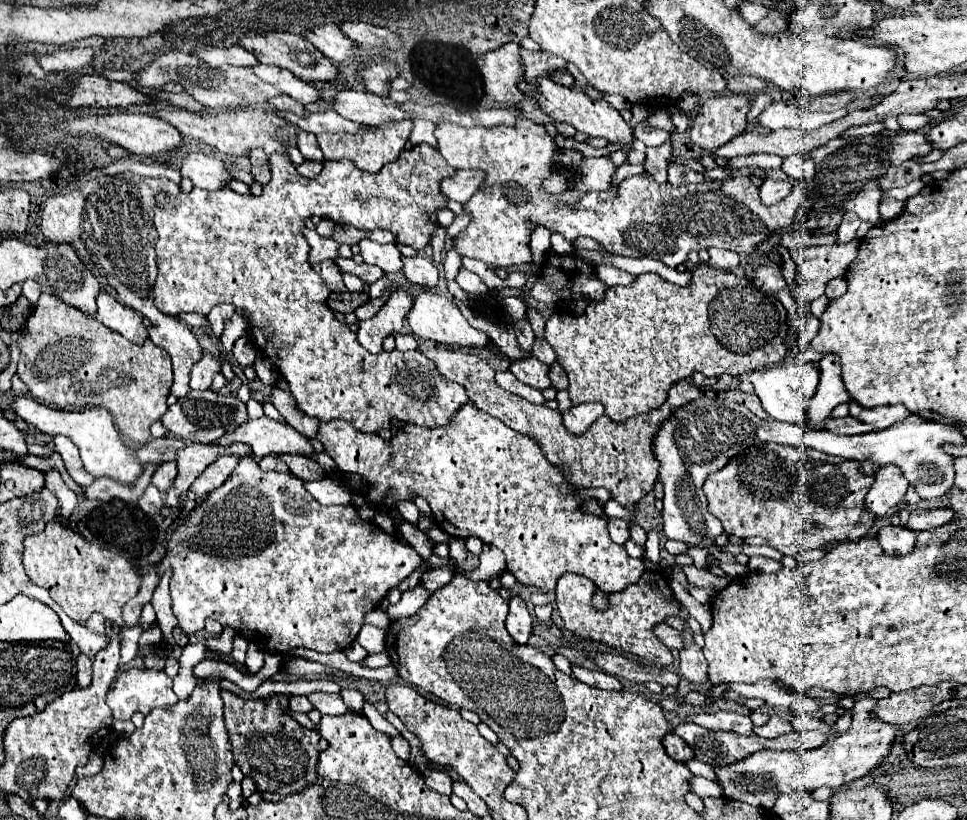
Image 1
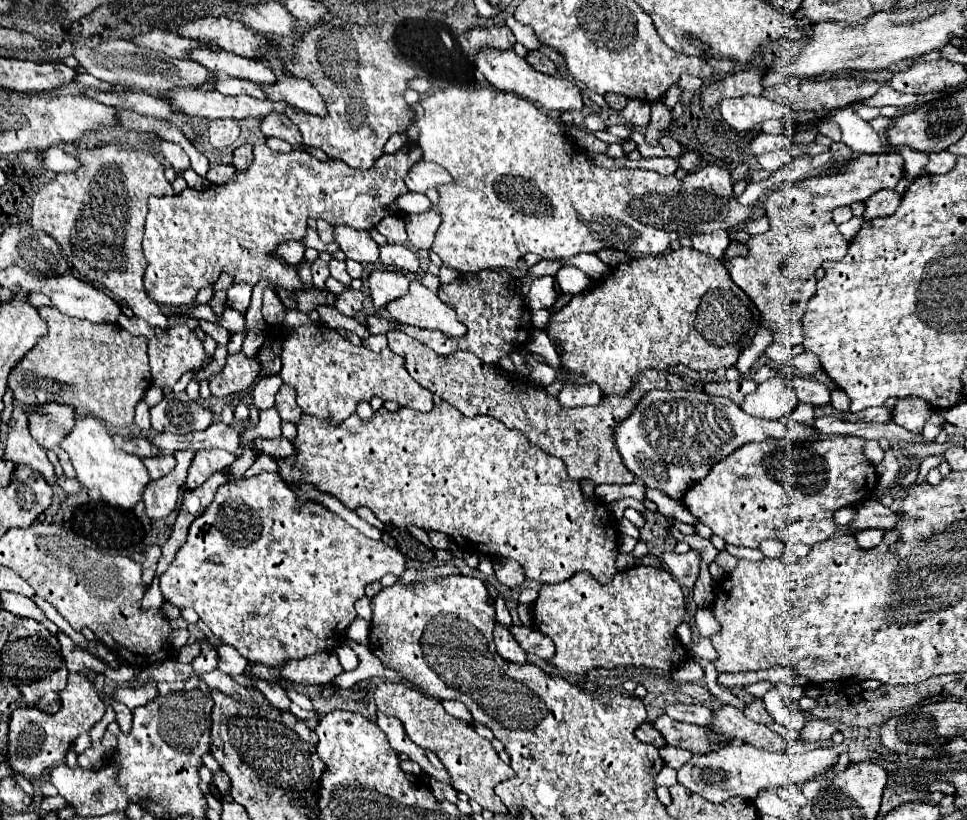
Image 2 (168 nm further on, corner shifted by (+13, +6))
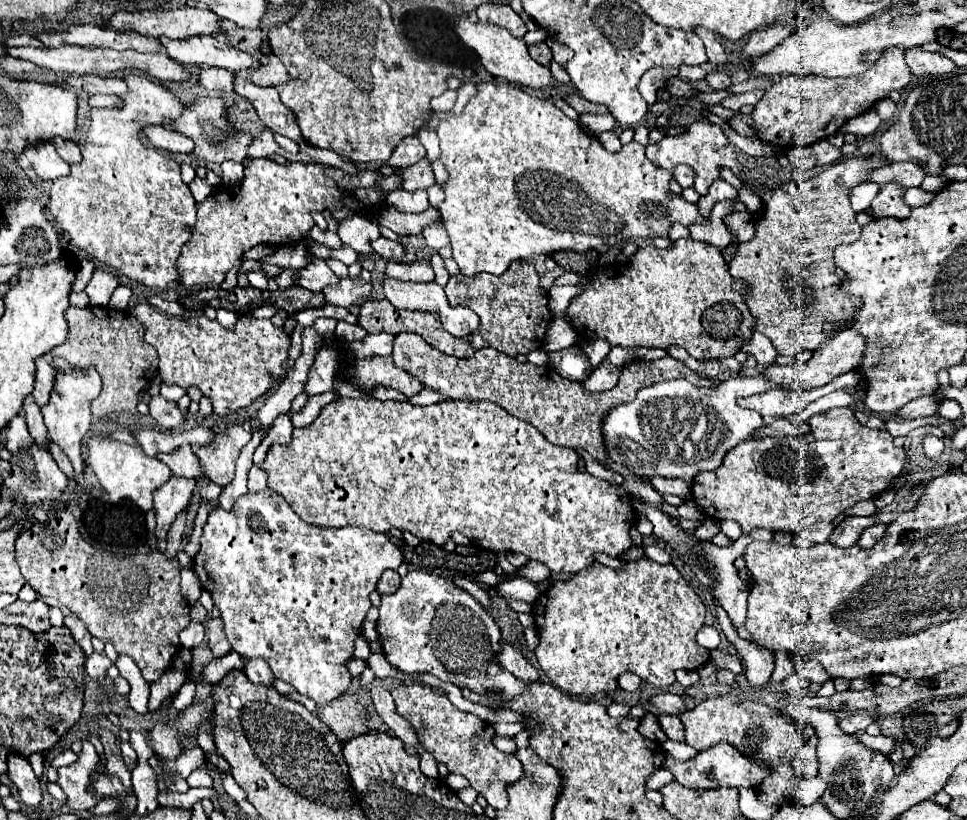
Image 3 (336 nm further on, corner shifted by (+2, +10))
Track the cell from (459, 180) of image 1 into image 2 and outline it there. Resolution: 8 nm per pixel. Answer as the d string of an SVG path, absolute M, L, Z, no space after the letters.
M418 161L404 177L406 187L416 193L426 193L426 189L438 187L438 185L444 185L450 181L452 181L452 177L440 165L434 165L428 161Z

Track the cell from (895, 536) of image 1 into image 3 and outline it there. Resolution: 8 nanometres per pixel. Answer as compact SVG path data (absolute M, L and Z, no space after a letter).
M877 523L877 525L873 525L873 527L867 527L867 529L863 531L863 535L859 537L857 545L869 549L871 545L875 545L875 543L885 535L885 531L887 531L887 525L883 525L883 523Z

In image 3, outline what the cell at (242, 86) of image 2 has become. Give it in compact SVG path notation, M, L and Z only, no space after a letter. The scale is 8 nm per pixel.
M201 69L199 83L213 93L223 93L223 95L235 93L235 75L231 75L225 69Z

